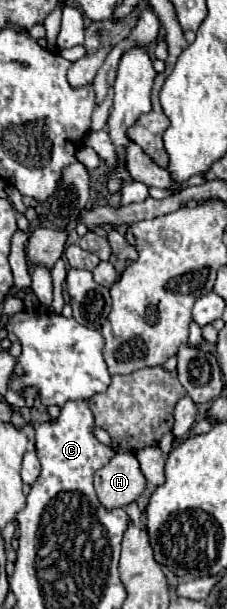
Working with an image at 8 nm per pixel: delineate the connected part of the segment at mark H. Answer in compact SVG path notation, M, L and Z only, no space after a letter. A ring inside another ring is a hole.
M116 454L94 474L94 490L104 508L124 508L134 502L146 486L146 478L134 454Z

